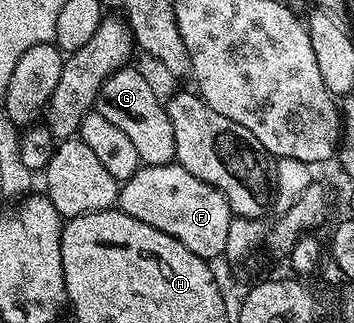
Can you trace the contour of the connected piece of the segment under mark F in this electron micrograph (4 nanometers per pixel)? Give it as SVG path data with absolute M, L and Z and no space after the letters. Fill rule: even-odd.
M174 161L152 167L140 166L133 177L122 180L117 207L129 213L129 217L137 217L137 221L161 229L161 233L169 233L169 237L181 241L185 249L208 261L223 255L233 218L222 193L201 181L201 177L193 177L189 169Z

